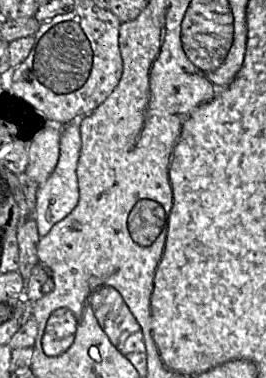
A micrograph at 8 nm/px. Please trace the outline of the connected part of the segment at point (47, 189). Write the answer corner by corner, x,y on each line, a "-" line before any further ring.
70,122
61,128
60,153
56,167
36,192
35,220
38,234
46,236
51,228
64,219
76,207
79,200
77,164
81,151
81,135
78,122

